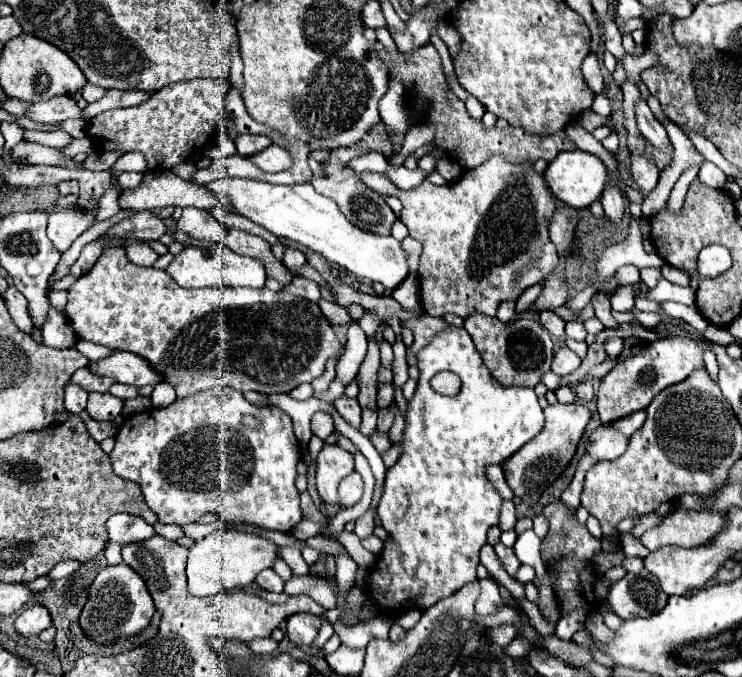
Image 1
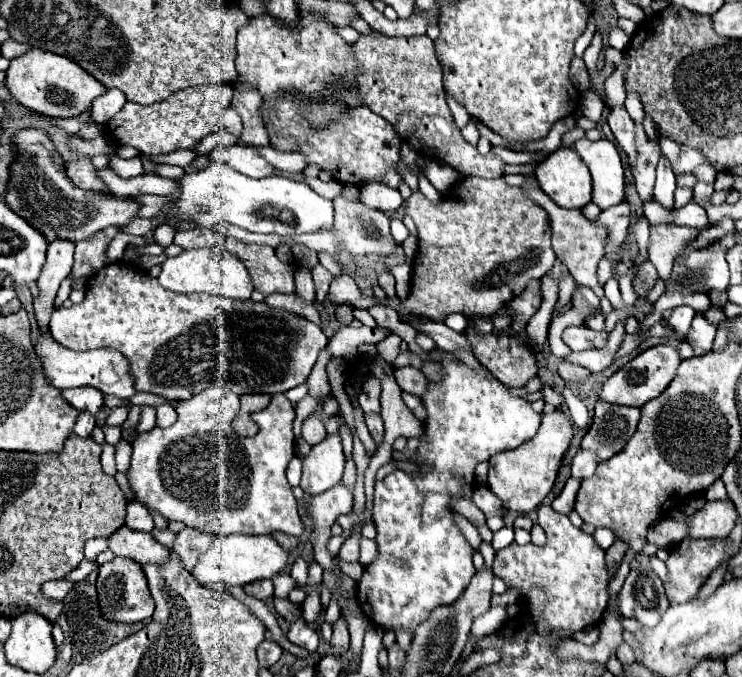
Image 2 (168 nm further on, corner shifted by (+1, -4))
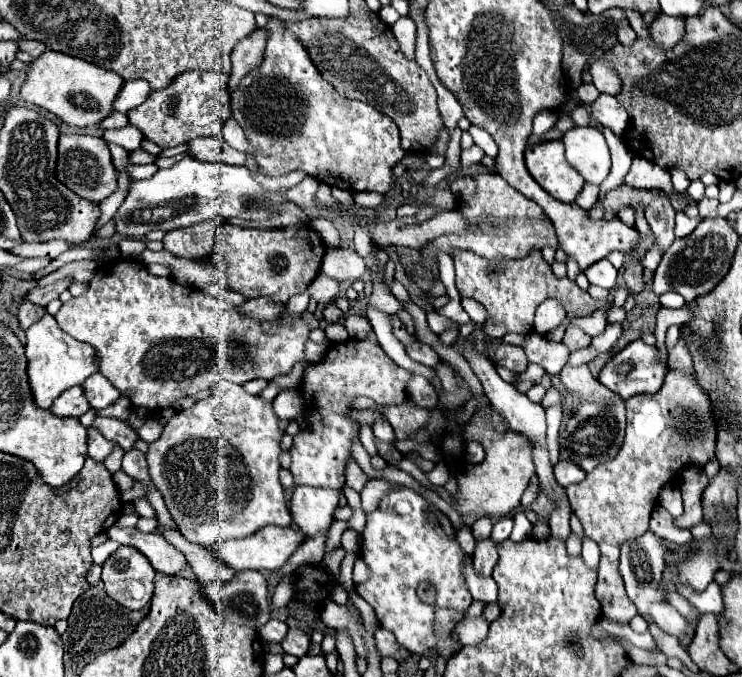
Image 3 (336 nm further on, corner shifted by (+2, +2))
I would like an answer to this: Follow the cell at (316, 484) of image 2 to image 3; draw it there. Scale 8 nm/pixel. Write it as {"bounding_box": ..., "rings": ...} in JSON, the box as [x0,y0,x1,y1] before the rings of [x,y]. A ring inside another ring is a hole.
{"bounding_box":[291,332,411,488],"rings":[[[373,332],[363,340],[349,338],[347,342],[333,344],[325,358],[317,364],[307,364],[299,392],[303,394],[303,412],[307,414],[309,430],[299,430],[293,436],[291,468],[295,484],[319,488],[343,488],[345,468],[353,458],[351,446],[359,438],[359,424],[351,420],[351,402],[357,396],[369,396],[377,406],[403,404],[407,400],[407,382],[411,374],[399,368],[379,346]]]}

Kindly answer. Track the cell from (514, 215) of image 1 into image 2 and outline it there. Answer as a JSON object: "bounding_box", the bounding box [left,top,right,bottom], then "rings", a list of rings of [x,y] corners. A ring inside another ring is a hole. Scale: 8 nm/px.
{"bounding_box":[380,176,556,322],"rings":[[[464,176],[462,182],[458,182],[454,188],[450,188],[446,194],[440,196],[438,202],[432,202],[428,200],[420,190],[412,192],[412,196],[404,202],[404,214],[410,216],[418,228],[418,252],[414,257],[412,263],[412,288],[410,288],[410,296],[406,300],[400,300],[400,298],[388,298],[388,300],[382,300],[380,304],[386,306],[386,302],[390,302],[388,306],[394,308],[394,310],[406,310],[414,316],[424,316],[428,320],[434,320],[434,322],[444,322],[448,314],[464,314],[466,318],[490,318],[494,314],[498,314],[514,296],[520,296],[524,292],[524,288],[528,286],[530,280],[540,280],[544,278],[554,262],[556,262],[556,256],[554,256],[554,250],[550,246],[550,238],[552,238],[552,226],[550,226],[550,218],[548,214],[522,190],[522,188],[514,188],[510,184],[506,184],[504,178],[494,178],[494,180],[488,180],[488,178],[480,178],[480,176]]]}

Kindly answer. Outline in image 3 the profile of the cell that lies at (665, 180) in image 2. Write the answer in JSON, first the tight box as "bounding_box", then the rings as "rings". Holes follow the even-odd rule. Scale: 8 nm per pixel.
{"bounding_box":[645,202,675,254],"rings":[[[653,202],[653,206],[649,206],[649,210],[645,210],[645,218],[653,230],[659,252],[665,254],[665,250],[675,242],[675,234],[673,234],[675,212],[669,210],[669,206],[665,206],[665,202]]]}

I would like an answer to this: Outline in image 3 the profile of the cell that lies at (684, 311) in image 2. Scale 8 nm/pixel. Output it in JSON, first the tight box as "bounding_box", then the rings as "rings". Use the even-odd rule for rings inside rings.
{"bounding_box":[659,291,685,308],"rings":[[[669,291],[659,297],[660,304],[667,308],[681,308],[685,304],[683,296],[674,291]]]}

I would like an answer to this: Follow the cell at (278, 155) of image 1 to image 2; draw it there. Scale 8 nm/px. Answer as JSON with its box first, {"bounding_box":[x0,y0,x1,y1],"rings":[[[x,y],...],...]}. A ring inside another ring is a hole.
{"bounding_box":[210,144,276,178],"rings":[[[240,144],[230,146],[230,148],[220,146],[212,152],[210,158],[226,162],[230,168],[234,168],[250,178],[266,178],[266,176],[276,174],[276,168],[272,164],[268,164],[260,156],[260,152],[252,146],[240,146]]]}

